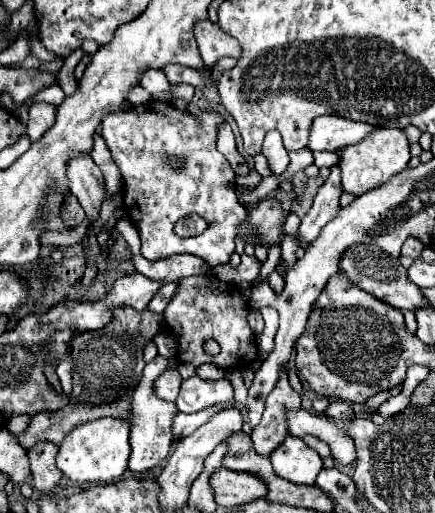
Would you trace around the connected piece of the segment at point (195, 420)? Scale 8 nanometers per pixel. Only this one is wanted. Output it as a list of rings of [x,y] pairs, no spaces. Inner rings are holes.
[[[219,403],[215,407],[207,407],[203,411],[197,411],[195,415],[183,415],[183,413],[177,413],[175,415],[175,423],[173,423],[173,435],[175,439],[183,439],[187,435],[191,435],[199,425],[203,425],[211,415],[215,415],[217,411],[225,409],[225,407],[231,407],[231,403]]]

